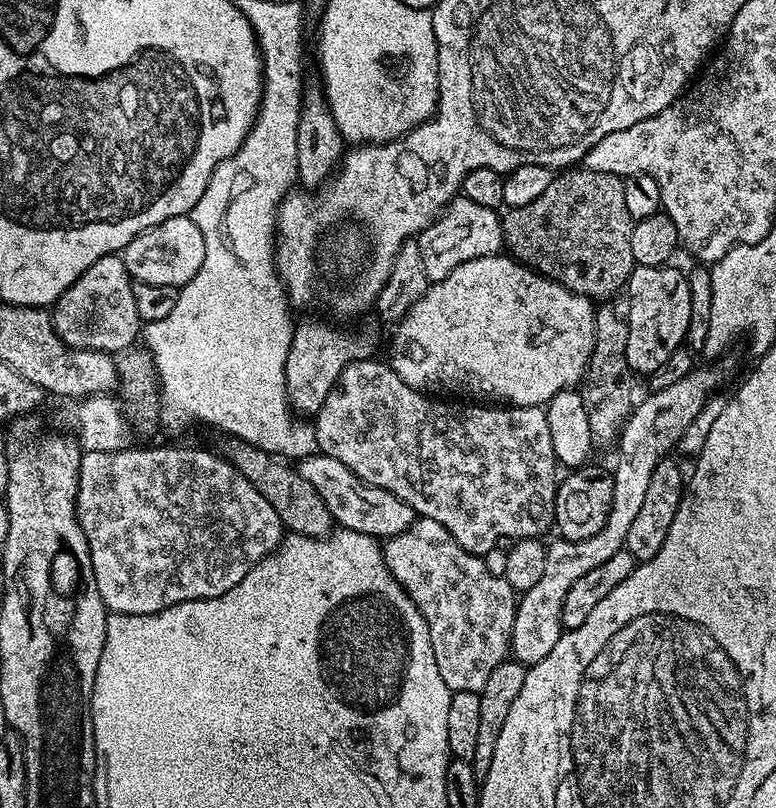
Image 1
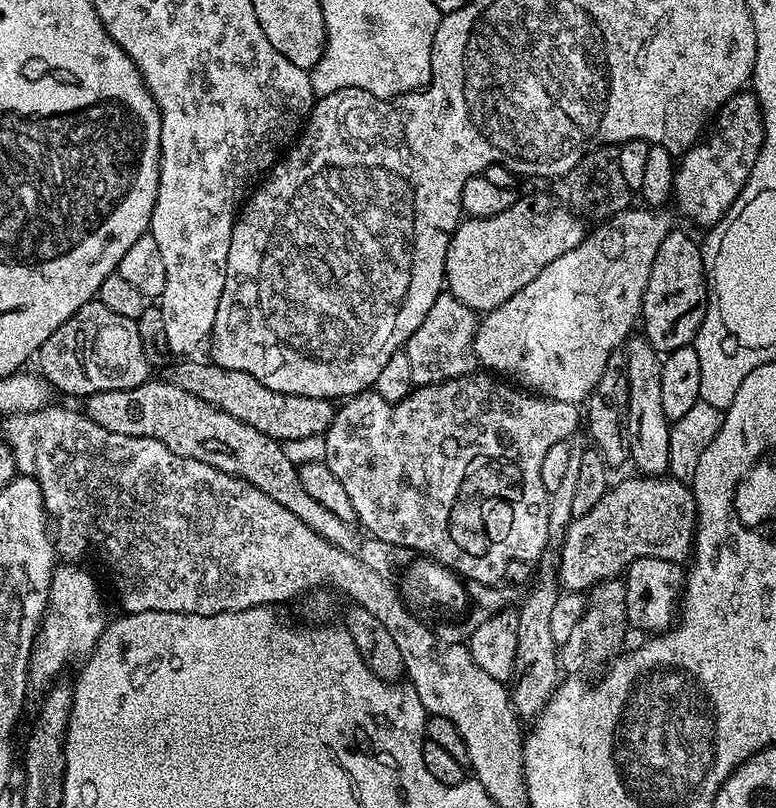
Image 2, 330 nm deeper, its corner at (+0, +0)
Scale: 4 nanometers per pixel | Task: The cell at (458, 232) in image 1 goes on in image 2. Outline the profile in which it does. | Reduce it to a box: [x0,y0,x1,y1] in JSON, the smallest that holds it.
[446,192,585,314]

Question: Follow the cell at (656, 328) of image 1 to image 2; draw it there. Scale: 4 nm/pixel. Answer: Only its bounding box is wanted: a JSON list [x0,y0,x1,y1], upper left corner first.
[642,231,708,354]

